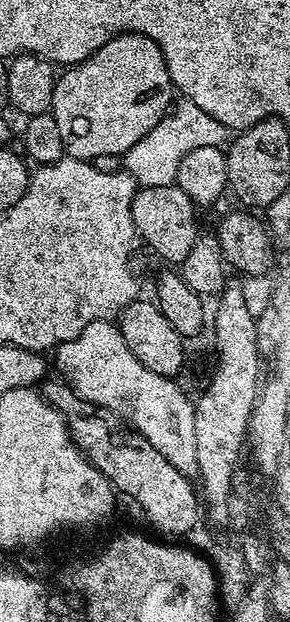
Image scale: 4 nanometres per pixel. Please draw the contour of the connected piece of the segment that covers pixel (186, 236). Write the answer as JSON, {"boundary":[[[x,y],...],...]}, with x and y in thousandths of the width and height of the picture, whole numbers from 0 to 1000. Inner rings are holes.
{"boundary":[[[607,296],[479,302],[459,318],[452,346],[479,383],[586,426],[631,424],[690,378],[679,328]]]}

